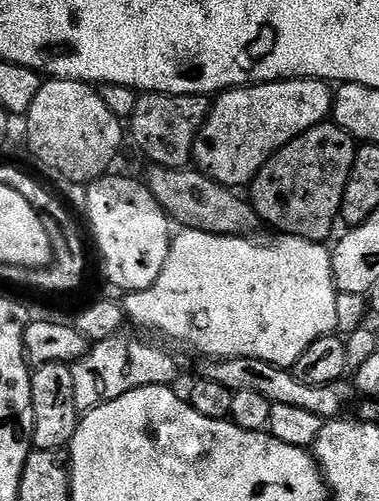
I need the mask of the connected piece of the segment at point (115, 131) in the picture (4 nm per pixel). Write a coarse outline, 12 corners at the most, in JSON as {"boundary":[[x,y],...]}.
{"boundary":[[48,78],[27,110],[26,146],[90,184],[124,124],[94,86]]}

